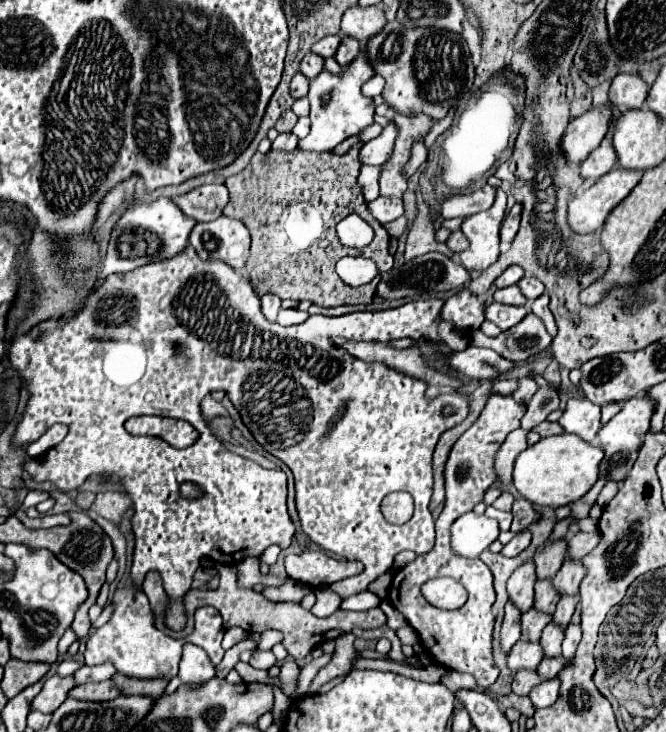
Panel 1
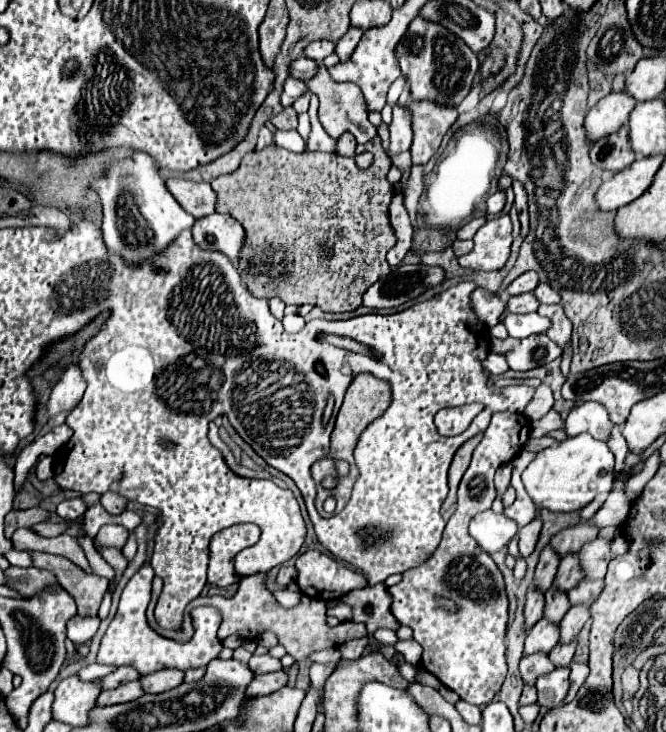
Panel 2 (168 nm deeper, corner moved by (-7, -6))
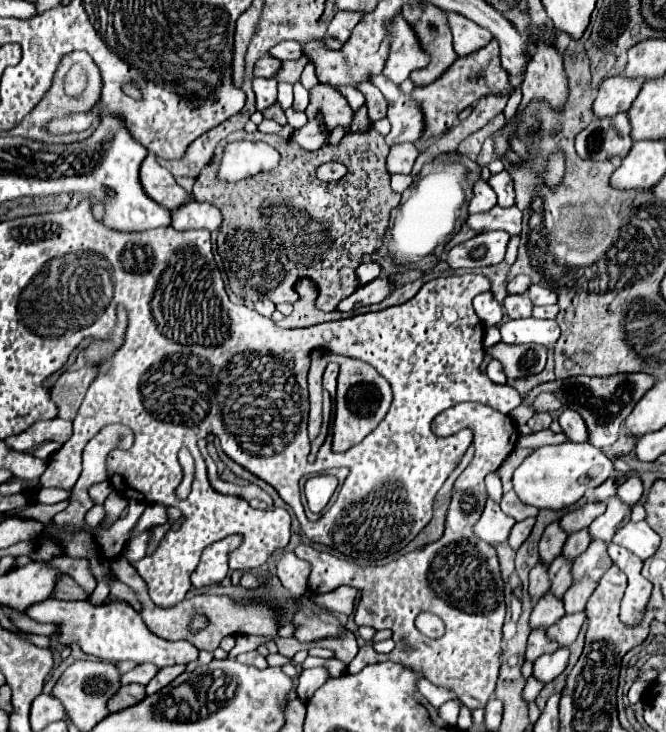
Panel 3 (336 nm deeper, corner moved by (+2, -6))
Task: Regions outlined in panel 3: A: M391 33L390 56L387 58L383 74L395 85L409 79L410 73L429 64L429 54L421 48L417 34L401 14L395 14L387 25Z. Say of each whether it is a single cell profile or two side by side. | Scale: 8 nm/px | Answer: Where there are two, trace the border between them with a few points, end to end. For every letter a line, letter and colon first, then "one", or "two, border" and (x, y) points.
A: one

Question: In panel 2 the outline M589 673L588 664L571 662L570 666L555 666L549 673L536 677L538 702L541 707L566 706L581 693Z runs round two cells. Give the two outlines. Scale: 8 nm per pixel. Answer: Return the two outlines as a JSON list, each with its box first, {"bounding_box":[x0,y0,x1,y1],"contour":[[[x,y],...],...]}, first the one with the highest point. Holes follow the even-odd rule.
[{"bounding_box":[562,663,589,706],"contour":[[[570,663],[569,691],[563,699],[562,706],[566,706],[566,704],[574,701],[576,695],[581,693],[583,689],[583,683],[585,683],[585,681],[587,680],[588,673],[589,668],[587,663]]]},{"bounding_box":[536,666,570,708],"contour":[[[555,666],[549,673],[536,677],[538,702],[541,707],[556,708],[562,706],[569,691],[570,666]]]}]

